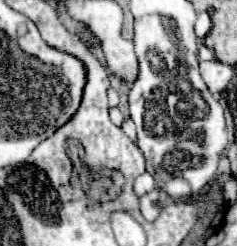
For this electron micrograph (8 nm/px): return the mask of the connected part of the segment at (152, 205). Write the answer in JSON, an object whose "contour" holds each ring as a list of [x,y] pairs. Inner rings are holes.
{"contour":[[[158,189],[146,193],[140,197],[140,211],[144,215],[146,221],[154,221],[160,215],[160,207],[158,207]]]}

